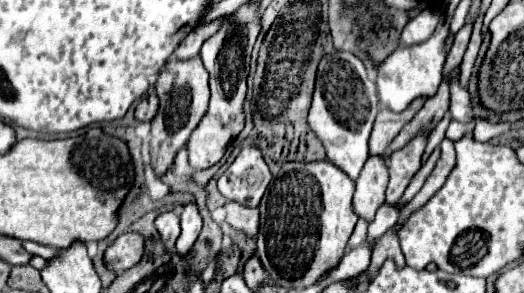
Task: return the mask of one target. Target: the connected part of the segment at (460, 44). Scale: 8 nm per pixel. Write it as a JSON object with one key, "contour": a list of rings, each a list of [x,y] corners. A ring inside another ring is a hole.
{"contour":[[[462,26],[462,30],[454,36],[452,48],[450,48],[450,52],[448,52],[448,60],[446,60],[446,64],[444,64],[444,74],[448,74],[452,68],[460,66],[462,56],[464,56],[466,46],[468,46],[468,40],[470,40],[470,34],[472,34],[472,26]]]}

